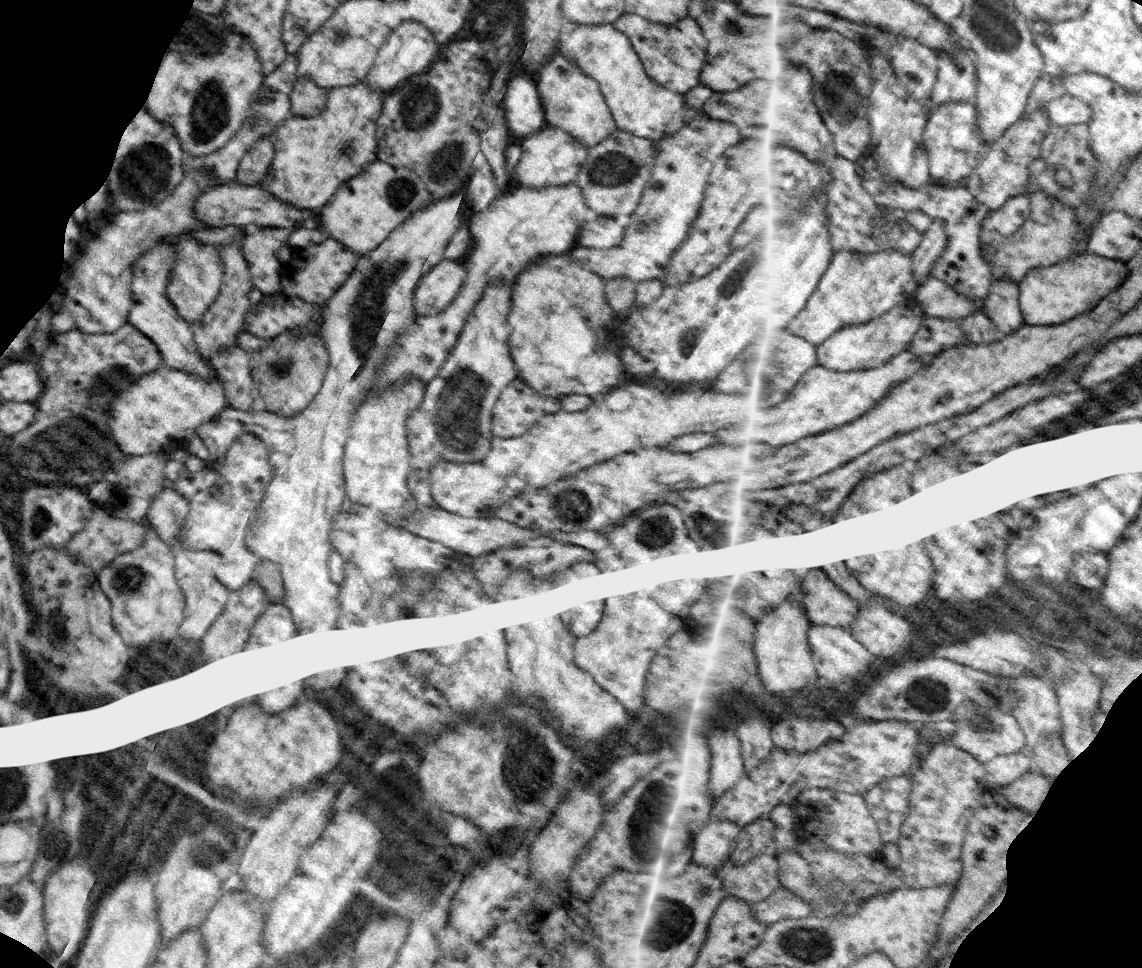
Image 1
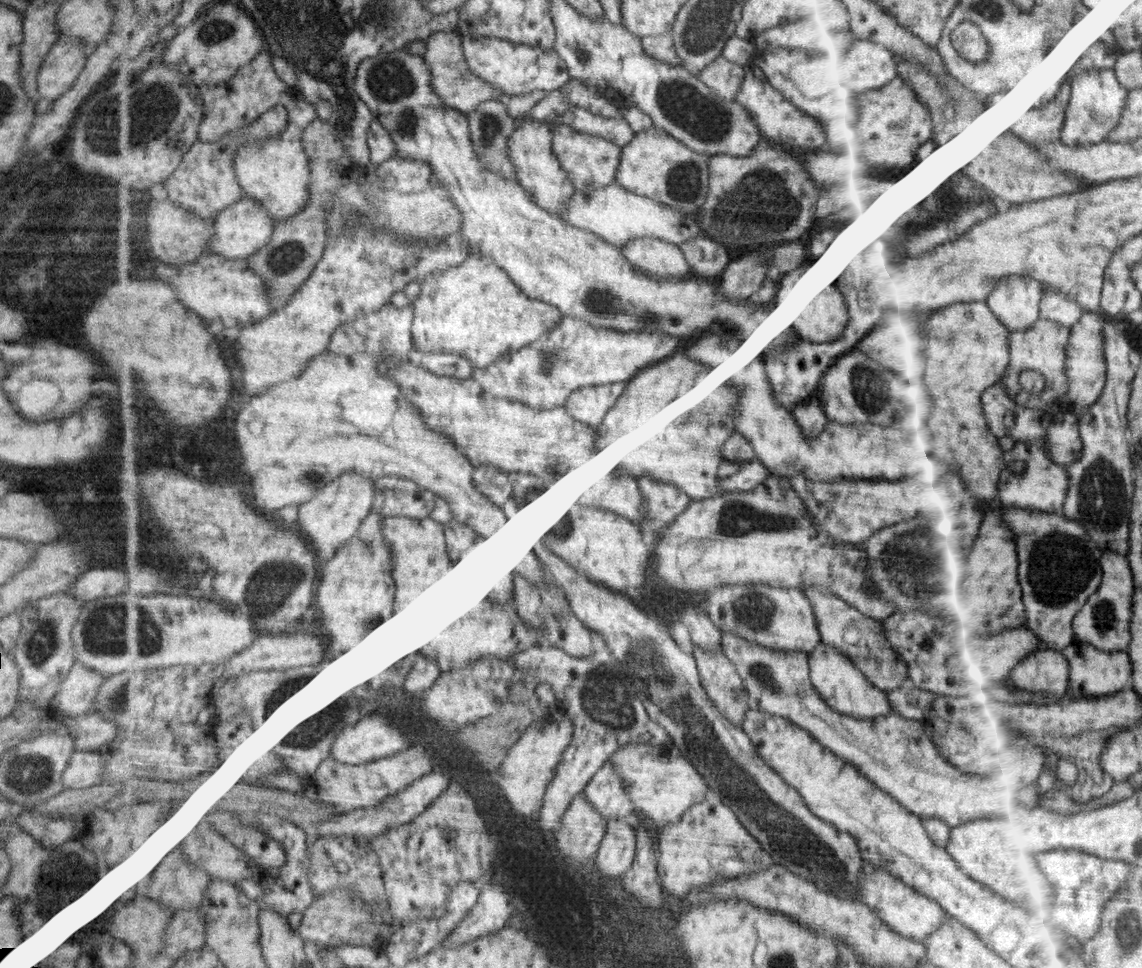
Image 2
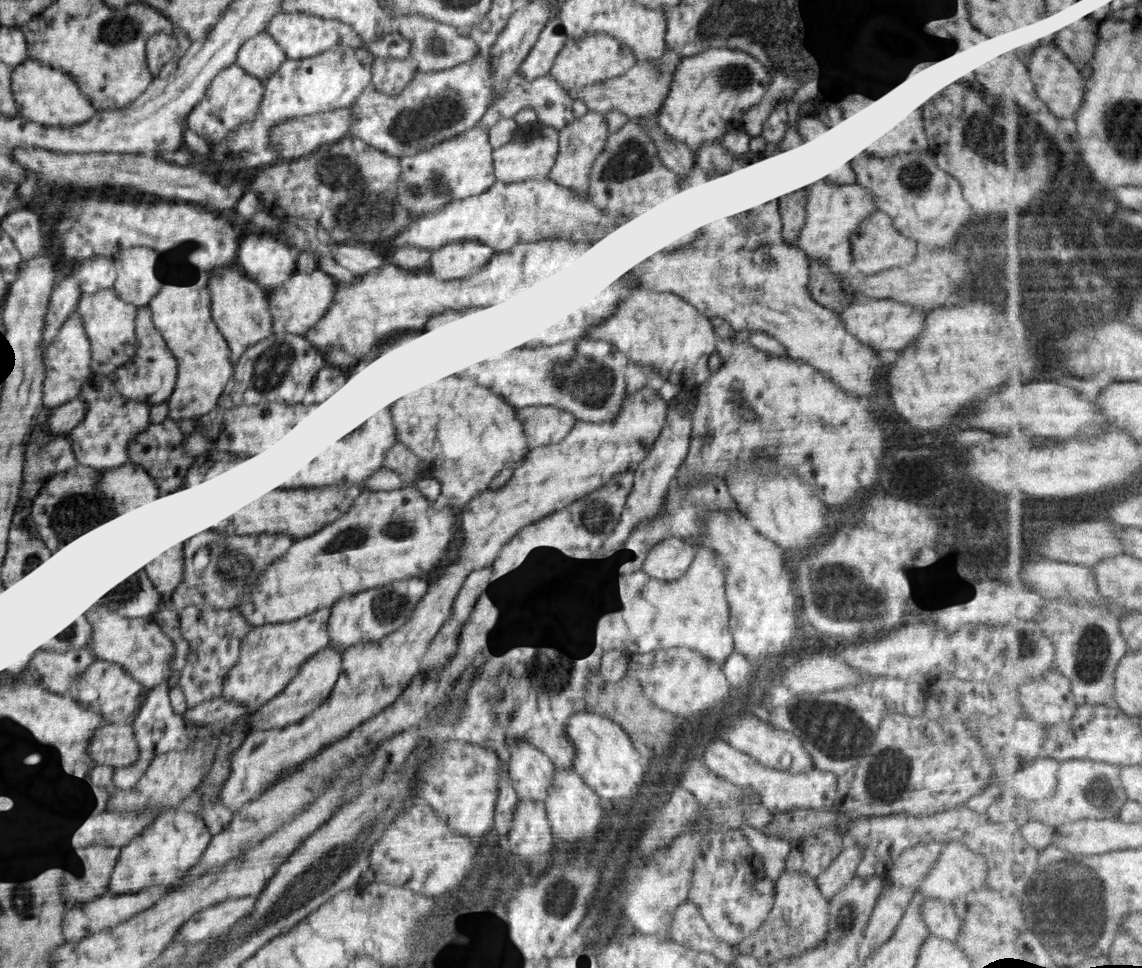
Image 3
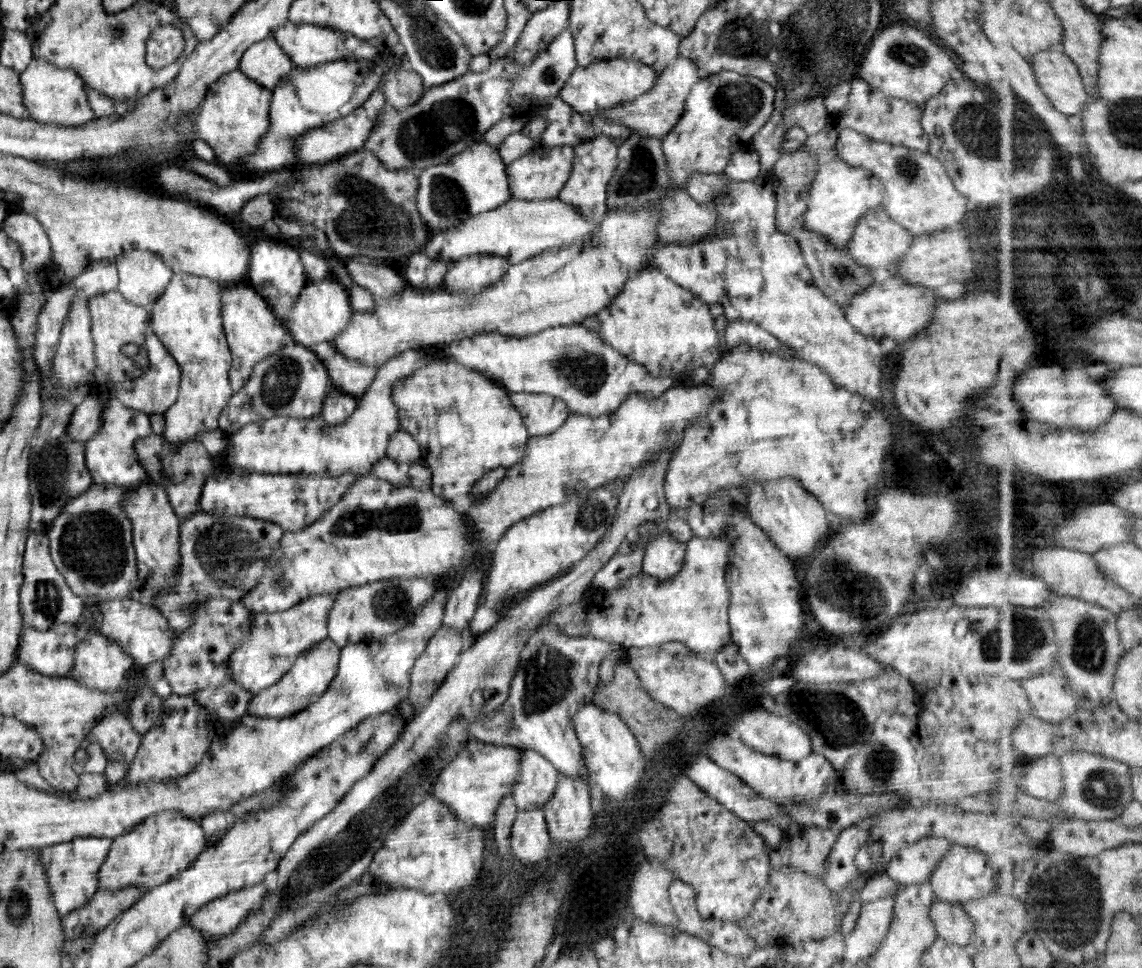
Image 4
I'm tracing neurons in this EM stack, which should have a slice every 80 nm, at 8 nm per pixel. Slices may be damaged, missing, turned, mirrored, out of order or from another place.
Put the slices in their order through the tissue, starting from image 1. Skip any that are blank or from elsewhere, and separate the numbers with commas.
1, 3, 4, 2

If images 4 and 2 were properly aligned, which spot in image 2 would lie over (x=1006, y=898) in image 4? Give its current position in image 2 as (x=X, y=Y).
(x=141, y=899)

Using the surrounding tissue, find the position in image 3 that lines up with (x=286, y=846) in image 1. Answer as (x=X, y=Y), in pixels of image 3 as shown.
(x=1018, y=415)

